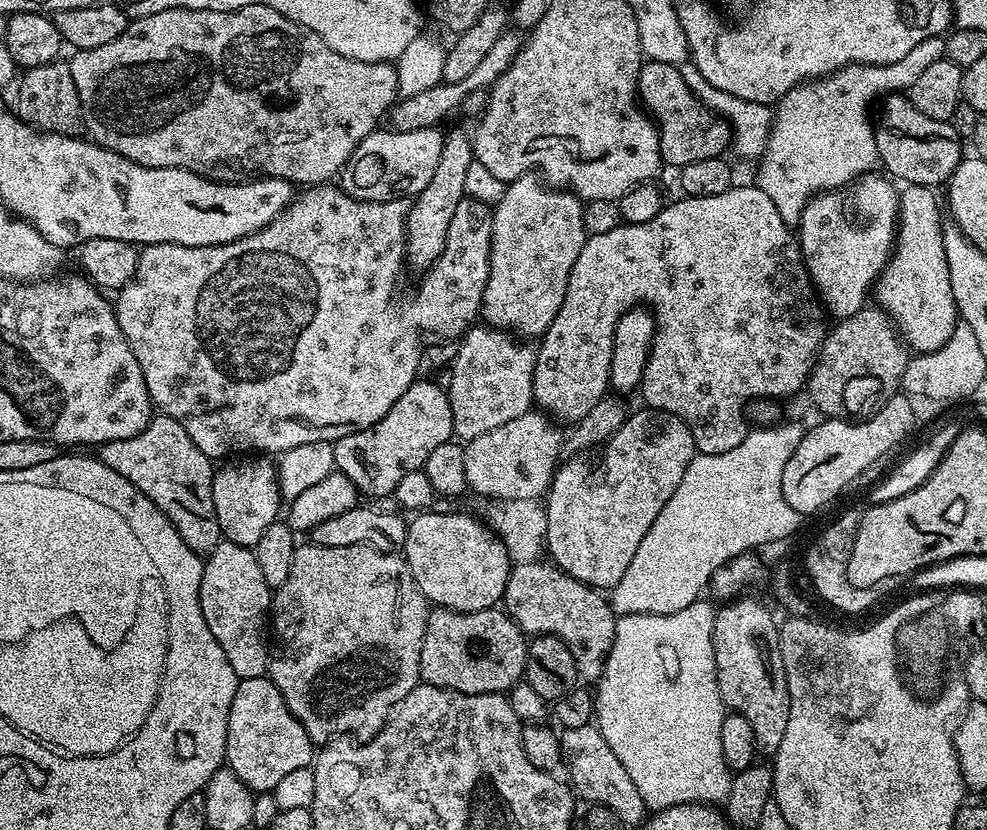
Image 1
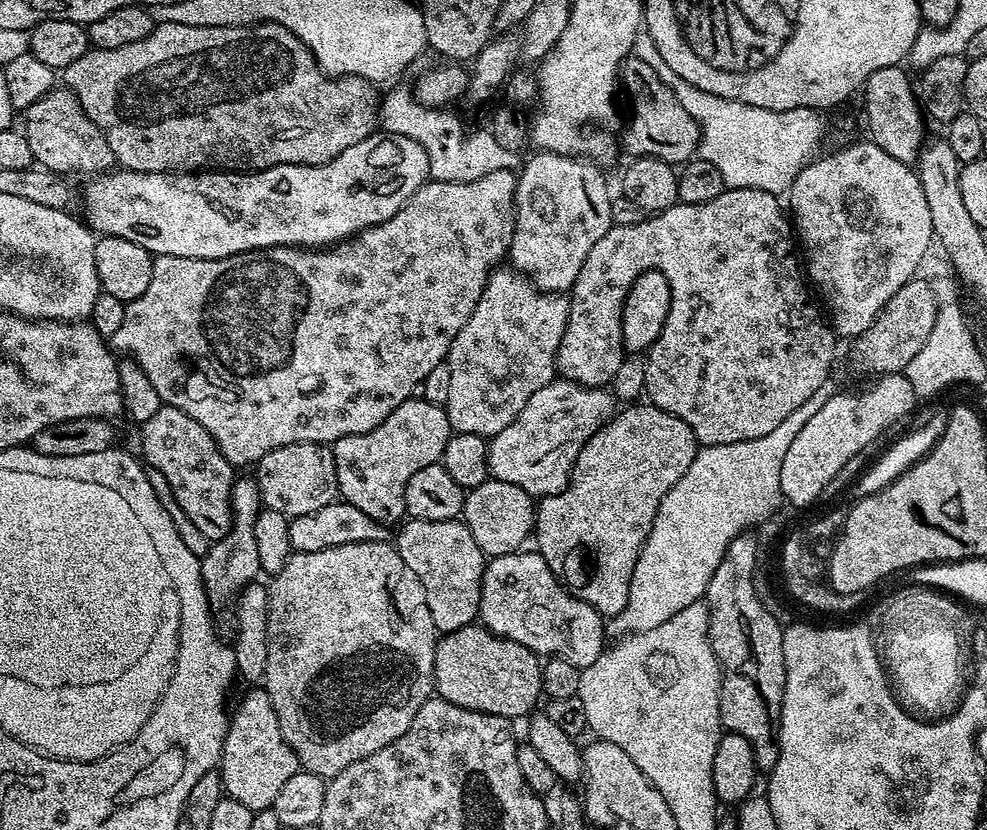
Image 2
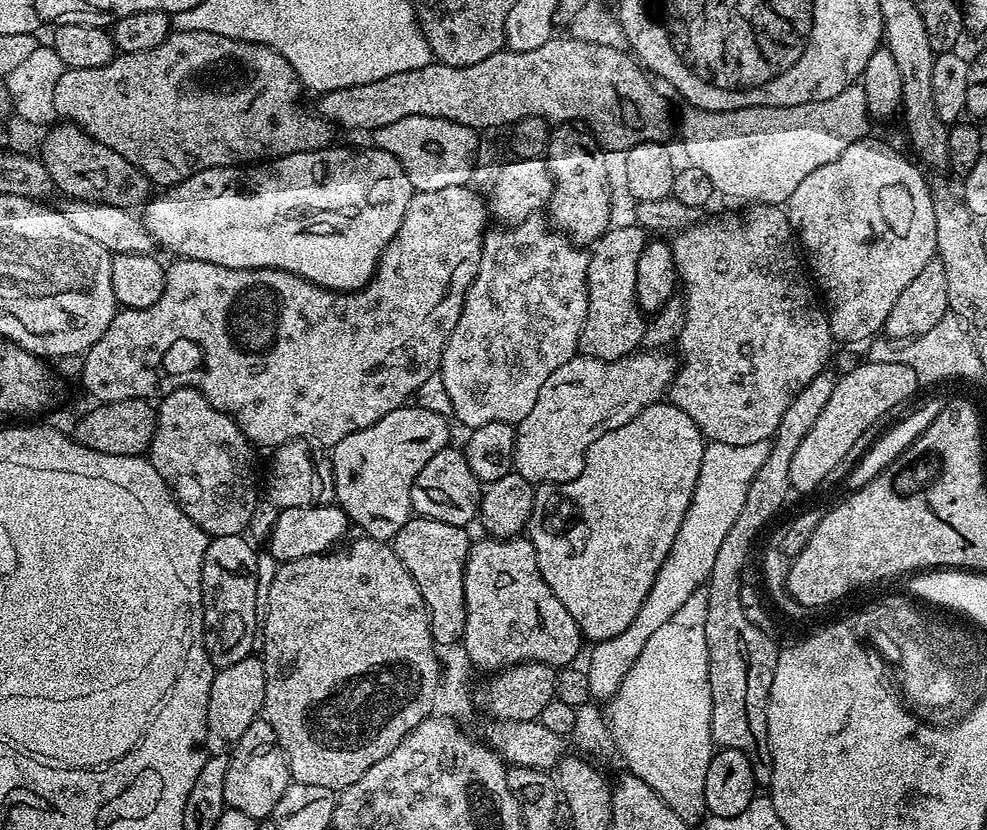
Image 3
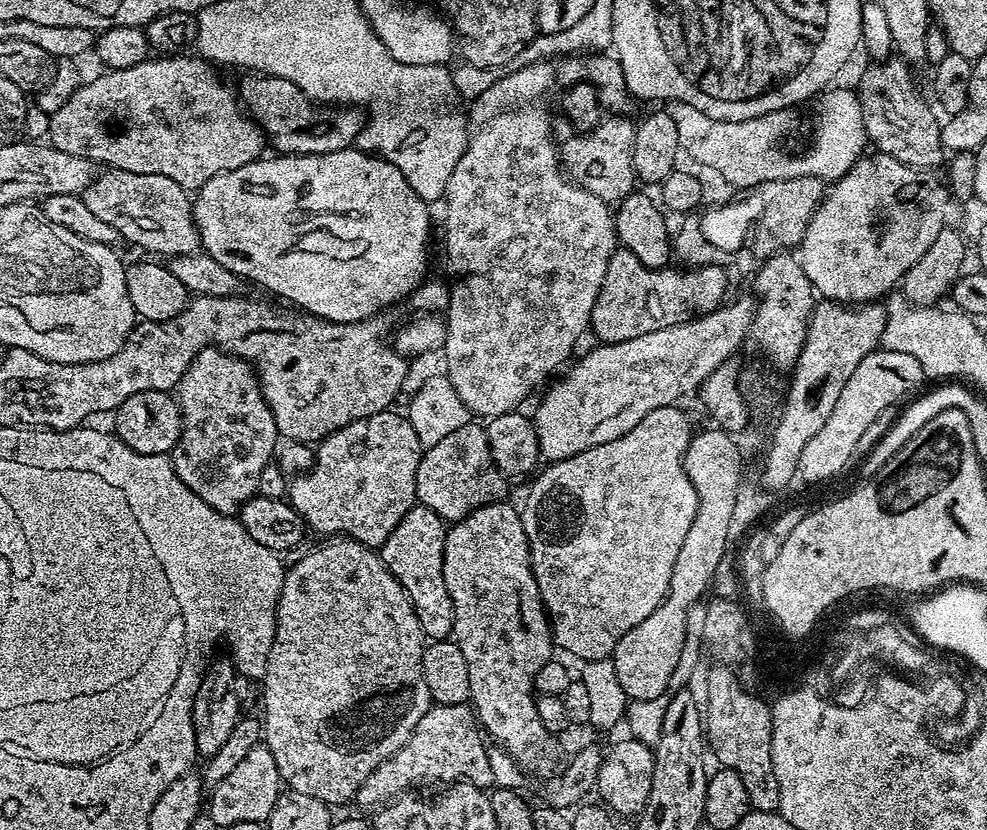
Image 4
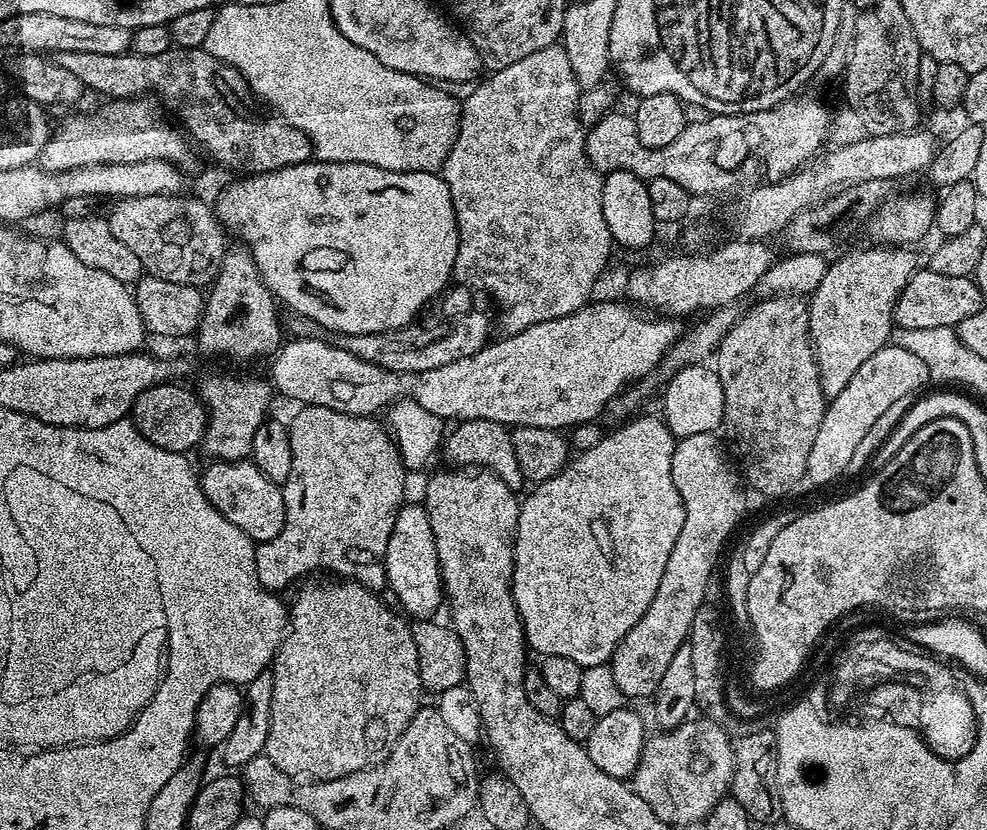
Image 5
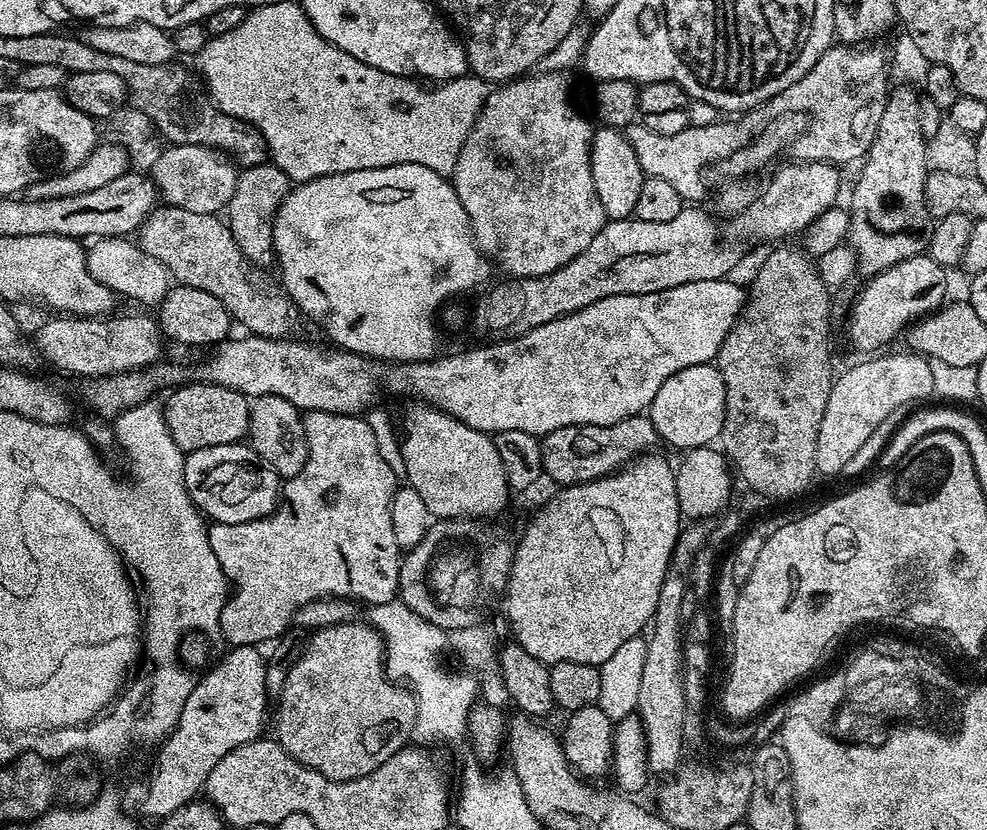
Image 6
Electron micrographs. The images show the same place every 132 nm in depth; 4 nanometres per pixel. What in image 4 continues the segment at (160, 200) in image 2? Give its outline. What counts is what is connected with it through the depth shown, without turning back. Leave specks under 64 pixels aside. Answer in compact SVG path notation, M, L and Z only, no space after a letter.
M353 146L343 148L330 154L306 154L305 156L285 156L272 154L250 162L246 166L238 166L238 170L226 170L214 174L210 182L206 182L194 196L192 216L196 220L196 228L200 231L200 248L222 262L226 270L230 270L241 281L253 280L260 288L281 296L281 301L295 306L299 311L308 312L312 316L320 316L323 320L333 320L339 324L349 324L358 320L383 313L391 304L399 300L407 301L412 293L424 283L428 272L428 235L432 232L432 220L428 217L429 205L414 190L410 190L410 182L402 178L402 170L398 170L390 162L381 160L375 154L360 151Z

